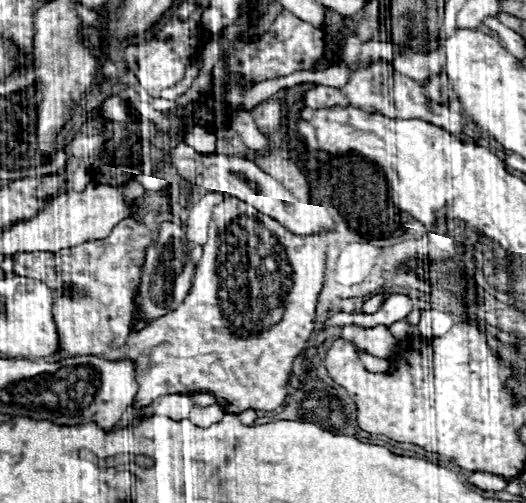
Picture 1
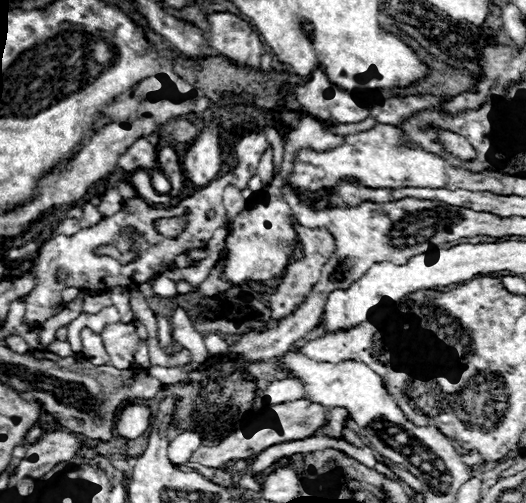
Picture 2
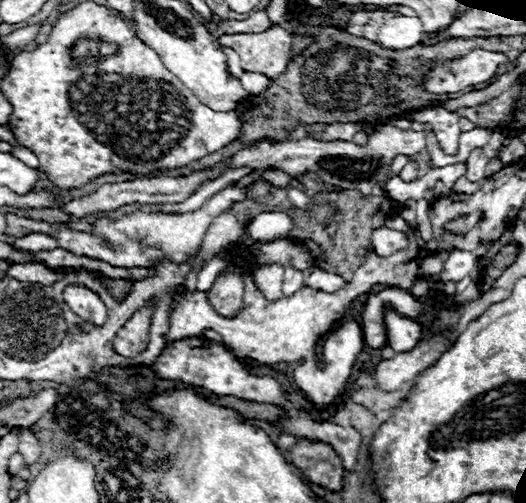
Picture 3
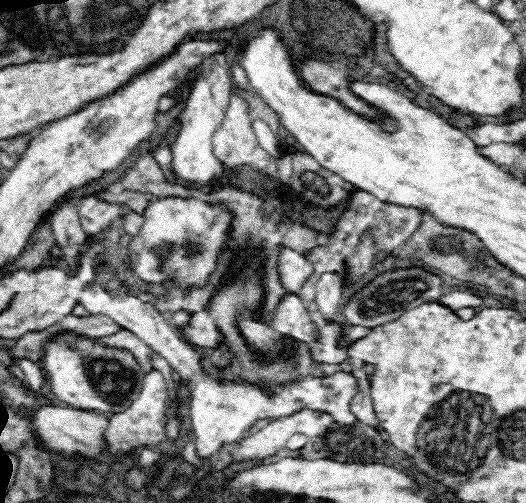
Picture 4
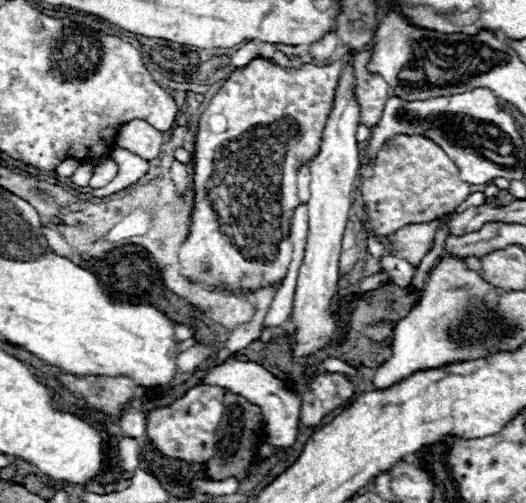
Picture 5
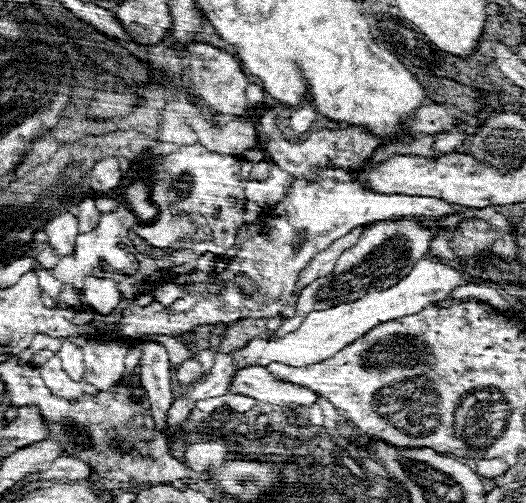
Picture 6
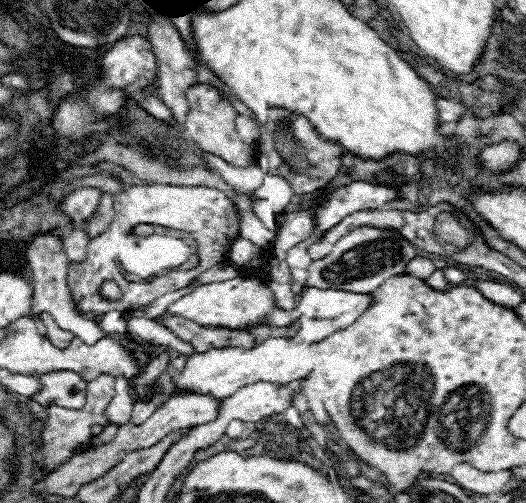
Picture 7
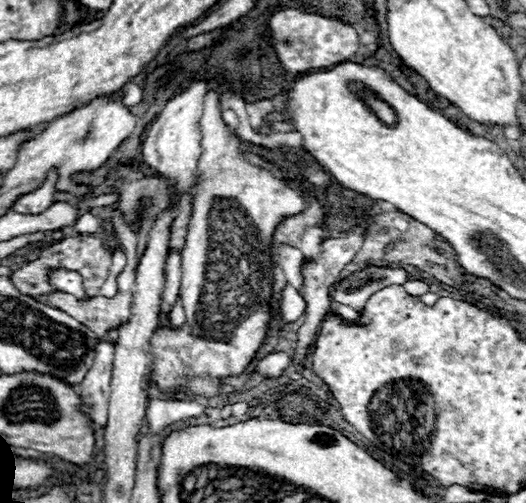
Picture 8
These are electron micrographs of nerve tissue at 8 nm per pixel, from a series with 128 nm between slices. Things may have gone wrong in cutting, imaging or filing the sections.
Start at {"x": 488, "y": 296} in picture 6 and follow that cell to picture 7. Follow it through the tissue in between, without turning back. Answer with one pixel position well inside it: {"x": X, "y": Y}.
{"x": 438, "y": 281}

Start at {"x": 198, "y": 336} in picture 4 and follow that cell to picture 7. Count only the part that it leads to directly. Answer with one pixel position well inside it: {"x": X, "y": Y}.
{"x": 204, "y": 339}

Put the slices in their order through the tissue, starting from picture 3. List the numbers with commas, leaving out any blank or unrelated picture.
3, 2, 6, 7, 4, 8, 5, 1

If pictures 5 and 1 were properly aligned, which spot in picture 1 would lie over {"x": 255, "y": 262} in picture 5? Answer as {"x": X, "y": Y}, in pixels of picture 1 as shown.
{"x": 245, "y": 207}

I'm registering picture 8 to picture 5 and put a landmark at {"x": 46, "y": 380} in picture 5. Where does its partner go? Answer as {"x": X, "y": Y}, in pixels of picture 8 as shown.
{"x": 445, "y": 98}

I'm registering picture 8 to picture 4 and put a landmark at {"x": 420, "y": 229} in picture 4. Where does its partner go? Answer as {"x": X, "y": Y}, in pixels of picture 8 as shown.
{"x": 396, "y": 219}

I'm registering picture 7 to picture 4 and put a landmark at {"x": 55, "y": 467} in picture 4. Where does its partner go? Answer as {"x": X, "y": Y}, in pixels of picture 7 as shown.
{"x": 17, "y": 459}

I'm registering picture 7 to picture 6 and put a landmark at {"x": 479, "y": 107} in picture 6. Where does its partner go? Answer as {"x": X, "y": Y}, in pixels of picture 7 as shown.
{"x": 466, "y": 98}

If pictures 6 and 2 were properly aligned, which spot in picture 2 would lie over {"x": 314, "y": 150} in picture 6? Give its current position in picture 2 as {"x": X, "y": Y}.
{"x": 320, "y": 125}

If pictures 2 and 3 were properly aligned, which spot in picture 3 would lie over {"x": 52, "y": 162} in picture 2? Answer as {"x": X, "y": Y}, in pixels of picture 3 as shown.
{"x": 493, "y": 335}

